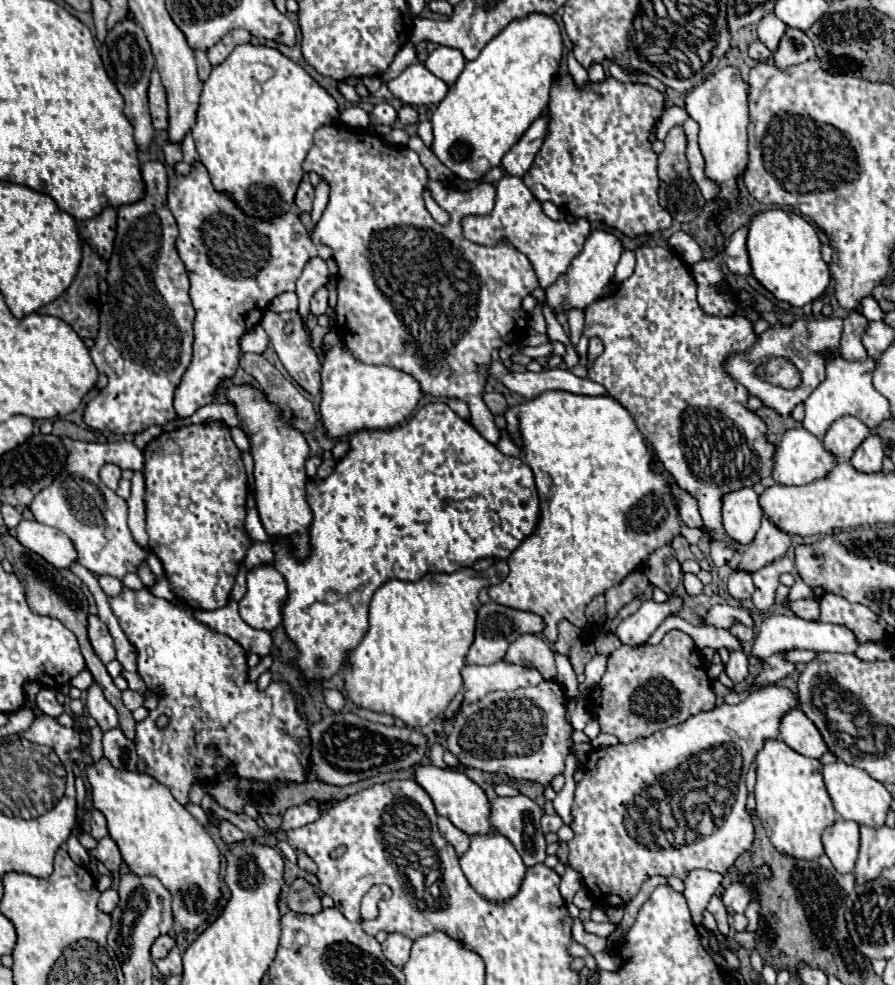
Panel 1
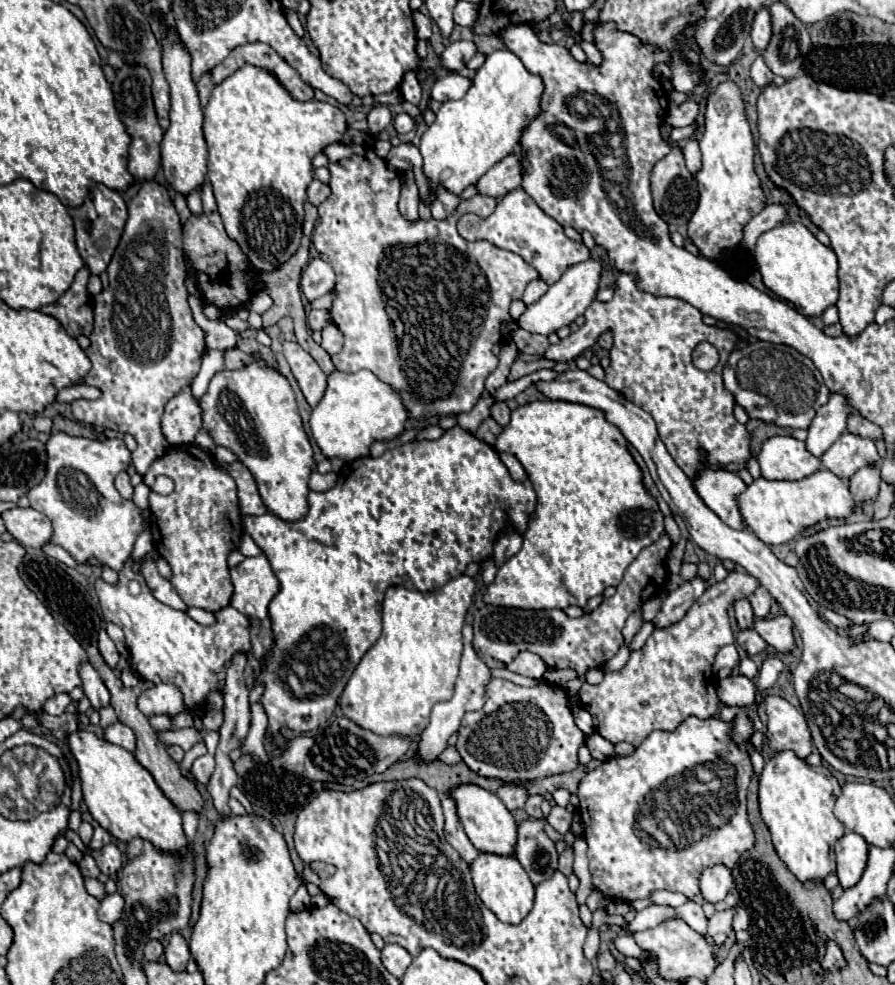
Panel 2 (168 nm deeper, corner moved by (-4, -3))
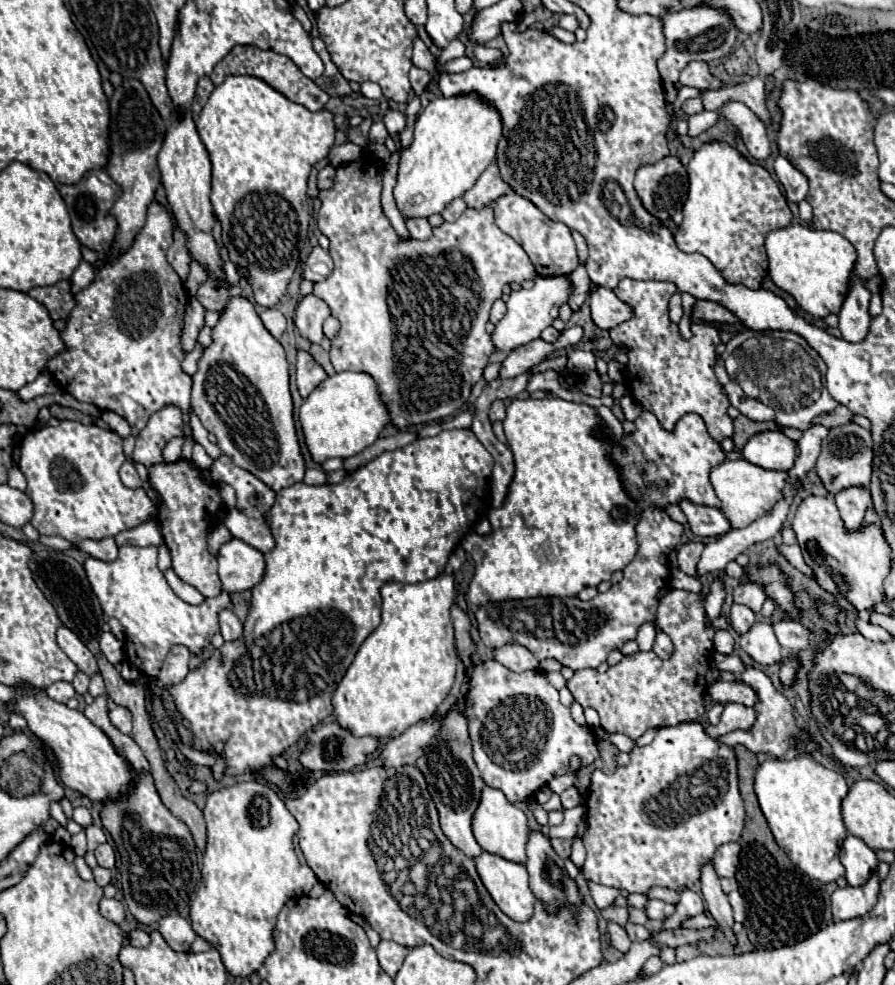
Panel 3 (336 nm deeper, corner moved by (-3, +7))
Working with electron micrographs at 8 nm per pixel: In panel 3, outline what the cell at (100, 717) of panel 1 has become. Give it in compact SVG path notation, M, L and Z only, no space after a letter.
M61 625L57 629L57 645L65 651L65 655L87 675L93 675L97 673L97 663L95 663L95 657L93 653L81 643L81 639L71 631L67 629L65 625Z

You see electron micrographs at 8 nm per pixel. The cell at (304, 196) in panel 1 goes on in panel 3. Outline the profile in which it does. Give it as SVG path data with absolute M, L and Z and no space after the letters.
M327 165L319 171L317 175L317 185L319 189L331 189L333 187L333 179L335 179L335 167L333 165Z

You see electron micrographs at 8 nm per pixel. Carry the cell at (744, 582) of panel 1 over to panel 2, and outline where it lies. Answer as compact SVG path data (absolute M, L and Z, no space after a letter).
M744 597L744 599L738 599L734 603L734 609L736 609L736 619L738 619L738 627L740 629L750 629L752 627L752 621L754 621L754 611L752 611L752 605L750 601Z

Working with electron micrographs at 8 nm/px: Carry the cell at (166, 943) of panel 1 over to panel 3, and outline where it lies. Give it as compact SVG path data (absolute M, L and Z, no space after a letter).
M135 929L135 931L129 933L129 943L133 947L147 947L151 943L151 937L149 937L149 933L145 933L141 929Z

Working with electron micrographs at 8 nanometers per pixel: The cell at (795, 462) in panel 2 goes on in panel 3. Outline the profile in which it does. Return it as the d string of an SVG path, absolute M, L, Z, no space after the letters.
M765 431L753 435L743 447L743 459L773 471L789 471L795 463L795 455L795 441L785 437L783 431Z

